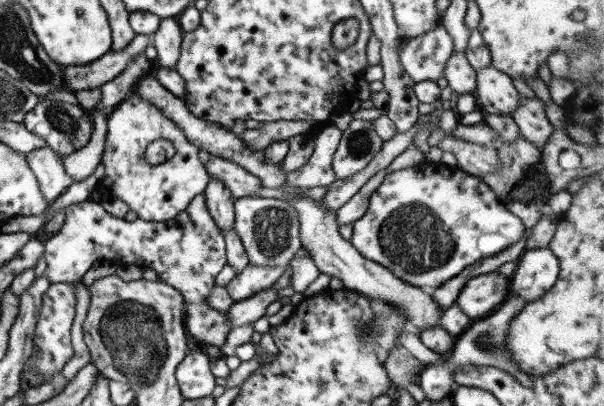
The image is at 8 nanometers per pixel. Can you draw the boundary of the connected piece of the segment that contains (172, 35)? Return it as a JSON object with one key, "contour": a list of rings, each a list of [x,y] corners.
{"contour":[[[176,17],[162,18],[159,27],[152,34],[152,44],[158,51],[157,65],[161,69],[176,70],[183,34]]]}

